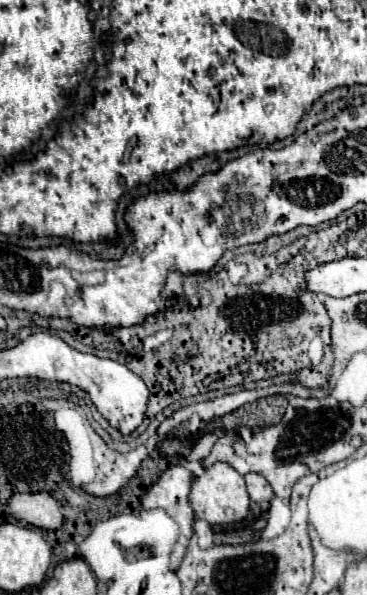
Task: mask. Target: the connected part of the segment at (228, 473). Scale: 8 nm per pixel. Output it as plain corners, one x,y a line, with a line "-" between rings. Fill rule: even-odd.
214,463
212,467
208,467
206,473
194,481
188,501
196,517
208,521
212,527
228,527
240,523
250,513
250,497
244,485
244,477
238,471
234,471
228,463

